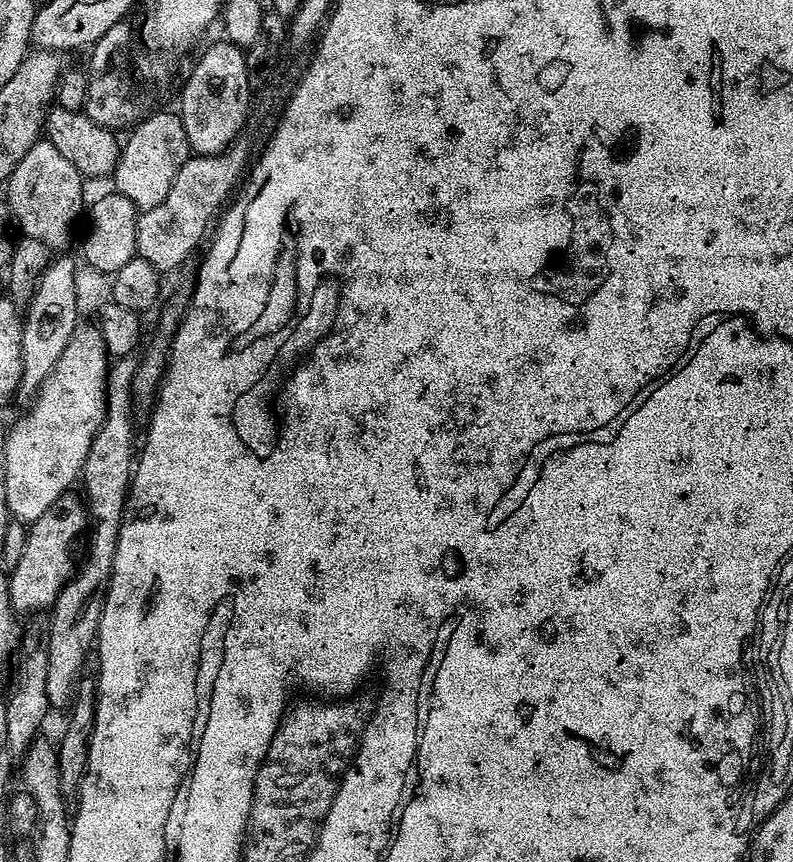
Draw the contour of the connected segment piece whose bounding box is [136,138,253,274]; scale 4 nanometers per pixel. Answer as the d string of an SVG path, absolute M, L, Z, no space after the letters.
M236 139L218 156L189 155L182 170L178 170L178 178L174 178L174 186L170 186L170 194L166 194L166 199L160 205L154 206L154 210L139 213L136 221L137 256L150 262L150 266L154 266L162 274L168 274L179 264L187 262L188 255L195 250L204 236L204 231L206 236L210 225L217 219L218 213L225 207L229 197L233 195L234 189L249 165L250 157L253 155L252 144L244 139Z

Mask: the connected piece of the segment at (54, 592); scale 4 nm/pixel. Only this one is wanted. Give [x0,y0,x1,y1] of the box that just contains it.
[6,494,88,614]

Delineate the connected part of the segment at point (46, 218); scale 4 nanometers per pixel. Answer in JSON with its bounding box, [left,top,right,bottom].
[6,138,86,250]

